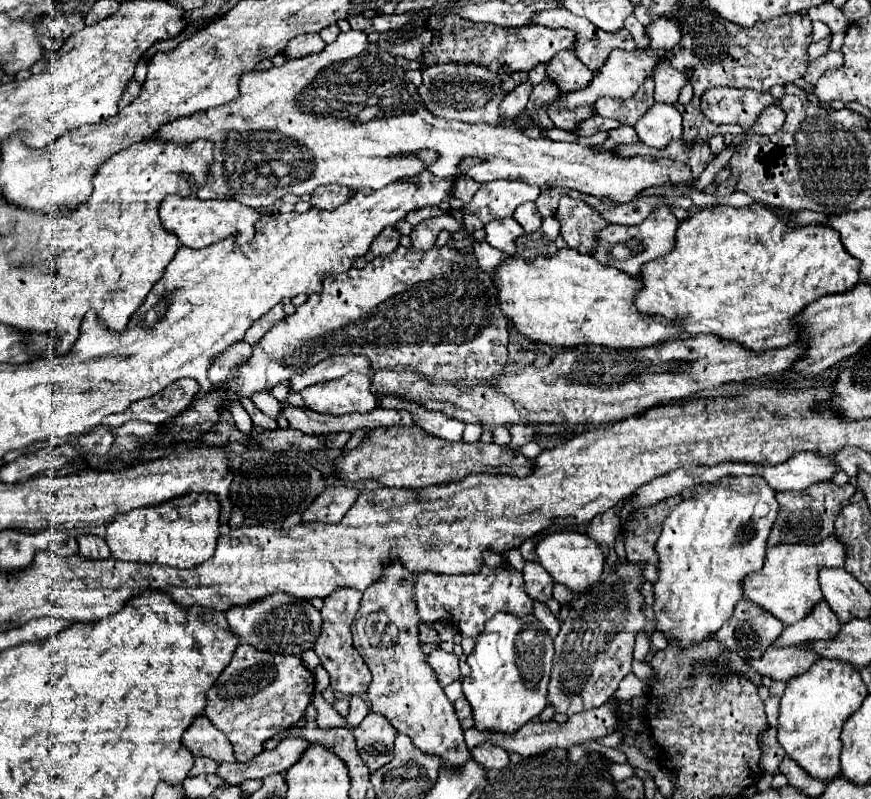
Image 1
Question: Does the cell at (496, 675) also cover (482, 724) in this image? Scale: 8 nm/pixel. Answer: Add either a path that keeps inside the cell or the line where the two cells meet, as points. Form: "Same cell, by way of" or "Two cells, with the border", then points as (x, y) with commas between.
Same cell, by way of (490, 698)

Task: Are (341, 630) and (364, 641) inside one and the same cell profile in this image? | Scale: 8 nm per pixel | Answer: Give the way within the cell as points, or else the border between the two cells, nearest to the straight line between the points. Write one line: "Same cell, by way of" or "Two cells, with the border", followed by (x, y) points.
Two cells, with the border (362, 593), (360, 608), (357, 610), (353, 620), (351, 632), (354, 647), (363, 657), (365, 664), (367, 664), (372, 674), (367, 696)

